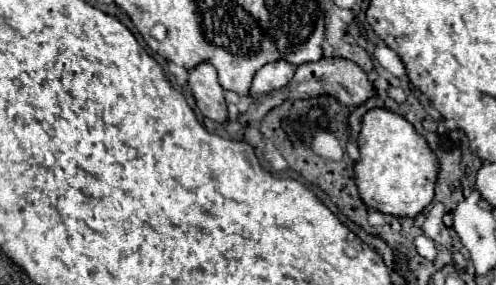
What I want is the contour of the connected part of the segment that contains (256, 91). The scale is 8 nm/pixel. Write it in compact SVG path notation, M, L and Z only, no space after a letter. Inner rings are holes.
M274 61L274 63L268 63L264 65L256 77L254 77L254 83L252 83L252 91L250 95L264 95L264 93L270 93L274 89L282 89L296 73L296 67L290 65L288 61Z

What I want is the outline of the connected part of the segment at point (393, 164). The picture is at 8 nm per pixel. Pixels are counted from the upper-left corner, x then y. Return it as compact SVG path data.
M370 109L360 121L358 149L360 159L354 163L354 179L360 199L382 213L396 217L416 217L434 197L438 161L424 137L398 113L390 109Z

